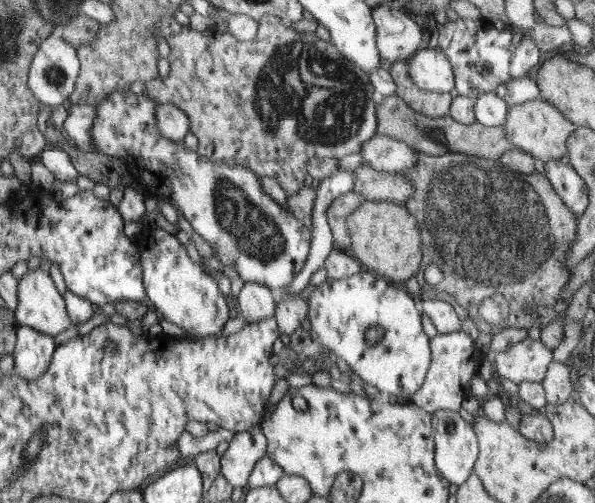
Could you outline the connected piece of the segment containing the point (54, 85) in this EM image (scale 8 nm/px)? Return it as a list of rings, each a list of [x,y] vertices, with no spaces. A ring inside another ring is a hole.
[[[59,33],[48,36],[41,43],[41,47],[33,57],[32,67],[29,69],[28,86],[38,101],[51,108],[62,105],[73,94],[76,80],[79,76],[80,62],[76,48],[72,47]]]

